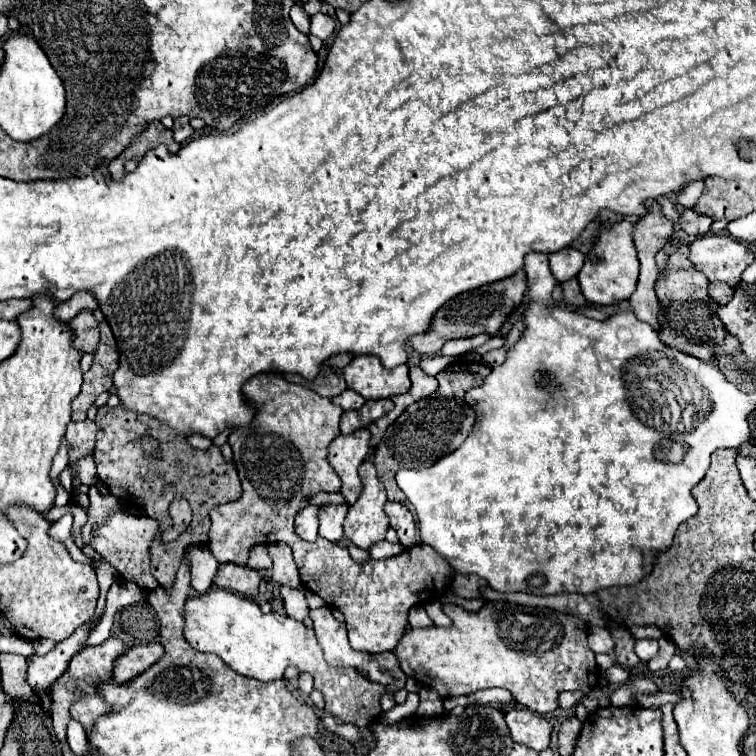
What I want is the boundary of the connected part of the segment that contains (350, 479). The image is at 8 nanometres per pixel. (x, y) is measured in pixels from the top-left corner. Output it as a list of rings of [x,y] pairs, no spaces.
[[[355,430],[347,436],[339,434],[329,446],[327,458],[343,482],[341,494],[345,496],[349,506],[355,504],[355,500],[363,492],[363,482],[357,474],[357,468],[371,454],[373,454],[373,446],[371,446],[369,430]]]

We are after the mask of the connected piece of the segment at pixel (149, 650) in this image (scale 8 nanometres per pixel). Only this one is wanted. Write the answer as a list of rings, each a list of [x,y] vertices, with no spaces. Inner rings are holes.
[[[145,644],[145,646],[133,646],[115,662],[115,676],[113,680],[117,684],[127,684],[129,680],[143,674],[151,664],[163,658],[163,646],[161,644]]]

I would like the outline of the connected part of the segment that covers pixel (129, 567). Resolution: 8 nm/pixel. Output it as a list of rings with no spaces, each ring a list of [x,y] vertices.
[[[113,512],[109,522],[103,526],[95,526],[91,546],[101,552],[123,576],[123,580],[135,582],[145,592],[157,588],[157,580],[151,574],[151,542],[159,534],[159,524],[147,516],[131,516],[127,512]]]

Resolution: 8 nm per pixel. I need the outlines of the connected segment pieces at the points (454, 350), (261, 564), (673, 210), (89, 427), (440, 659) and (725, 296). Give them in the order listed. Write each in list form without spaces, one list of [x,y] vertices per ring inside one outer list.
[[[479,334],[479,336],[475,336],[475,338],[463,338],[463,340],[451,340],[451,342],[447,342],[445,346],[443,346],[443,354],[445,356],[461,356],[461,354],[467,354],[467,352],[471,352],[473,348],[477,348],[477,346],[481,346],[481,344],[485,344],[489,340],[489,336],[487,334]]]
[[[259,544],[255,548],[251,548],[251,556],[249,556],[249,564],[251,570],[267,570],[271,568],[271,558],[267,554],[267,546]]]
[[[661,196],[661,198],[657,198],[657,202],[661,204],[661,210],[663,210],[663,214],[669,218],[669,220],[673,220],[673,222],[677,222],[679,218],[681,218],[681,214],[679,214],[679,210],[677,210],[677,206],[667,198],[667,196]]]
[[[91,420],[85,422],[71,422],[65,434],[69,442],[69,462],[75,464],[77,460],[91,456],[97,444],[97,426]]]
[[[487,602],[479,612],[467,612],[461,606],[443,604],[443,612],[453,620],[451,628],[409,630],[393,652],[407,676],[435,688],[443,698],[499,686],[507,688],[519,704],[547,714],[559,706],[559,694],[565,690],[589,694],[601,670],[587,646],[587,626],[581,620],[551,610],[529,610]]]
[[[711,282],[709,284],[709,296],[711,300],[715,300],[717,304],[727,304],[727,300],[731,300],[733,296],[733,286],[725,284],[725,282]]]

